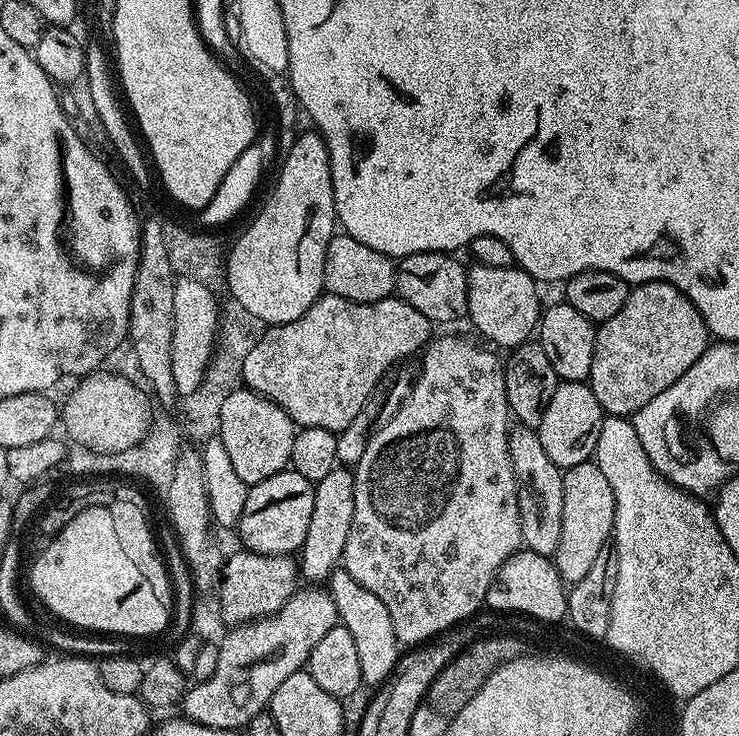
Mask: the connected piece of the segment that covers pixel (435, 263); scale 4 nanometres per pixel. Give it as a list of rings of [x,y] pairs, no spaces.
[[[423,252],[403,257],[396,264],[395,295],[404,300],[418,314],[426,314],[433,325],[448,324],[451,320],[464,320],[468,311],[468,268],[447,252]]]

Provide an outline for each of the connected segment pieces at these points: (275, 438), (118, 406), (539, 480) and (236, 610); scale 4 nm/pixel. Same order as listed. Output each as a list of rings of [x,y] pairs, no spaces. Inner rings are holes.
[[[243,386],[234,390],[226,402],[222,402],[218,438],[230,453],[230,463],[242,482],[249,486],[262,482],[289,467],[294,450],[294,438],[298,426],[272,400],[251,392]]]
[[[97,370],[89,374],[92,380],[75,381],[76,389],[65,398],[64,404],[62,400],[62,428],[68,431],[67,439],[73,440],[76,444],[81,444],[88,452],[94,452],[97,457],[104,454],[111,454],[118,446],[127,446],[133,444],[134,438],[140,437],[142,430],[142,422],[148,421],[148,411],[142,406],[140,396],[145,389],[140,386],[133,388],[116,388],[120,384],[118,375],[112,374],[105,382],[104,376]]]
[[[516,426],[508,438],[510,462],[514,466],[516,483],[522,493],[520,498],[520,525],[522,544],[534,554],[555,557],[558,538],[562,538],[562,494],[564,493],[564,472],[550,462],[546,450],[542,450],[540,433],[534,428]]]
[[[239,551],[223,561],[222,575],[218,580],[218,609],[228,626],[249,624],[251,620],[274,615],[298,588],[298,564],[291,555],[260,556],[256,552]]]

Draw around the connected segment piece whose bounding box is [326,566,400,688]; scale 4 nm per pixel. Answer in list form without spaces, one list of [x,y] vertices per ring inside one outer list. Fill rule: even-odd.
[[[337,566],[326,581],[328,591],[335,603],[337,619],[353,635],[357,647],[358,662],[361,663],[362,682],[370,688],[379,687],[393,672],[400,657],[400,643],[394,634],[393,619],[386,606],[370,590],[357,584],[342,566]]]

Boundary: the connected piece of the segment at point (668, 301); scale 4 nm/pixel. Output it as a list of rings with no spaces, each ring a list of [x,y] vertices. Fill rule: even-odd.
[[[665,280],[637,284],[629,291],[626,298],[626,306],[622,306],[622,310],[618,310],[618,314],[614,314],[614,318],[603,321],[597,327],[596,341],[594,342],[594,362],[590,366],[587,383],[592,385],[594,398],[598,398],[598,402],[604,408],[607,415],[631,418],[638,410],[642,410],[642,406],[646,406],[646,402],[650,402],[650,398],[662,394],[662,390],[666,390],[666,386],[674,386],[674,382],[678,382],[678,378],[682,378],[682,374],[686,374],[686,370],[690,370],[690,366],[694,366],[694,362],[698,362],[701,354],[708,349],[709,343],[710,333],[706,322],[702,318],[702,314],[698,314],[694,302],[690,302],[690,298],[686,298],[686,294],[682,294],[682,290],[678,290],[673,284]]]

